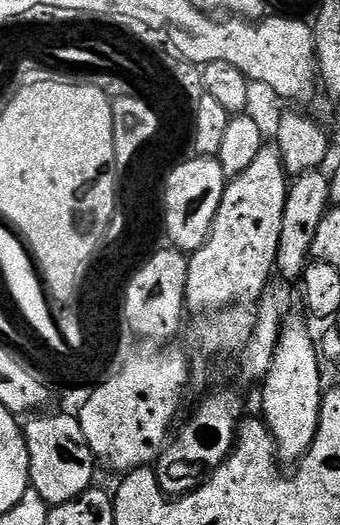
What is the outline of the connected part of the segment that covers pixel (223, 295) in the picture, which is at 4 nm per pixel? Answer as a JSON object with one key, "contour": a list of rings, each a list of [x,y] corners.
{"contour":[[[266,143],[259,155],[243,171],[243,175],[232,178],[226,184],[223,203],[213,220],[209,237],[189,257],[185,300],[190,306],[198,305],[205,311],[221,311],[233,307],[236,301],[256,302],[270,284],[269,276],[274,276],[279,251],[279,235],[283,231],[283,207],[287,203],[290,182],[287,180],[285,164],[276,144]]]}

